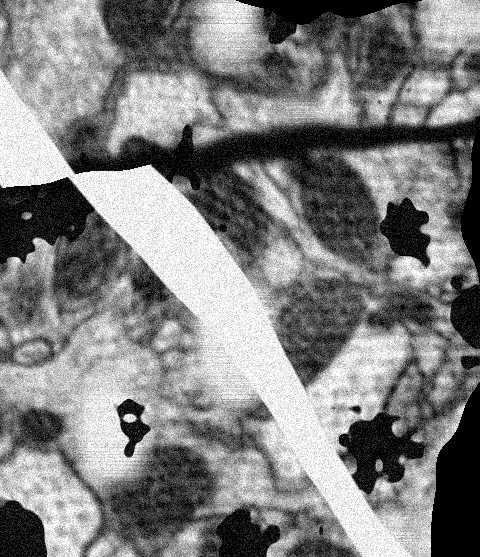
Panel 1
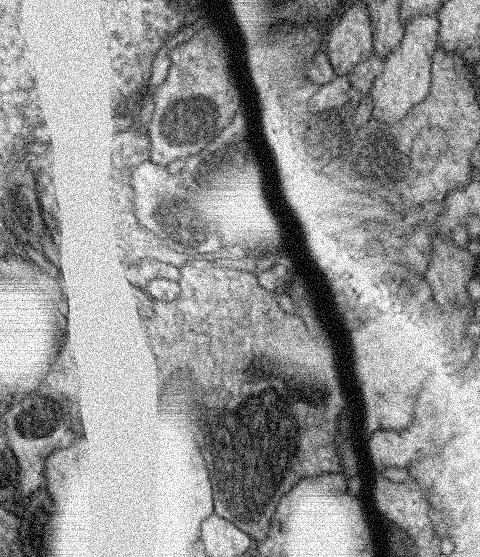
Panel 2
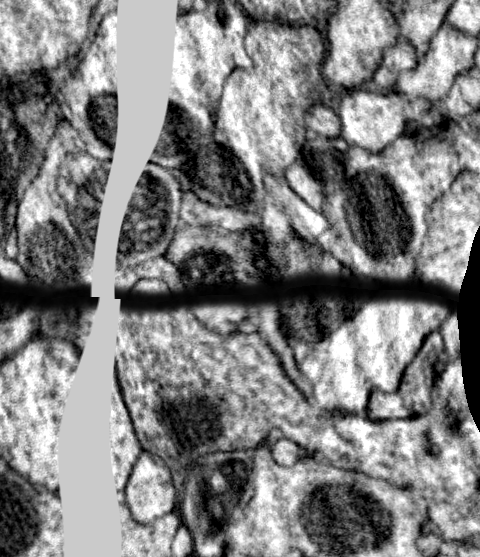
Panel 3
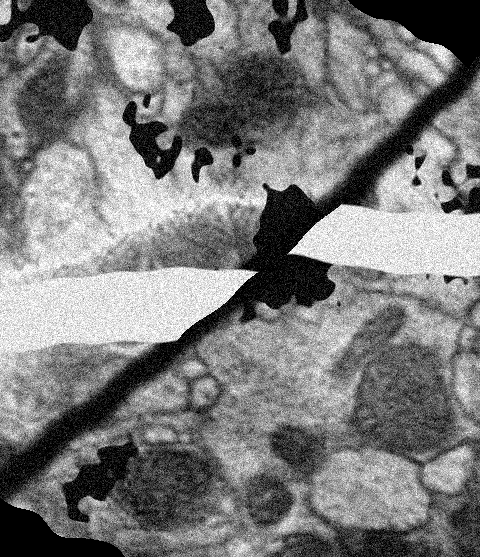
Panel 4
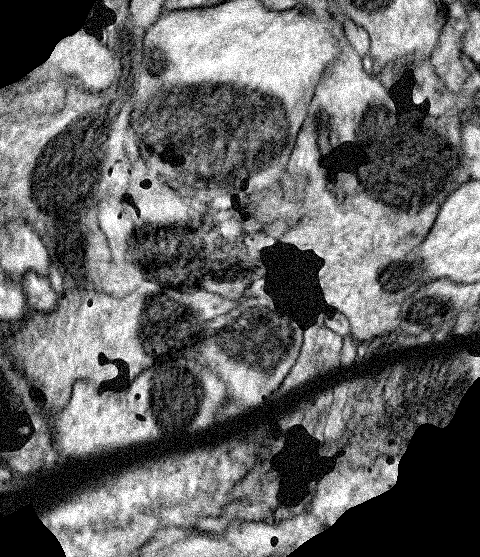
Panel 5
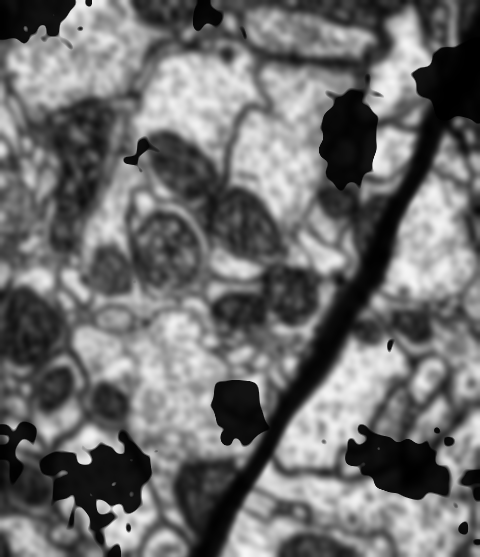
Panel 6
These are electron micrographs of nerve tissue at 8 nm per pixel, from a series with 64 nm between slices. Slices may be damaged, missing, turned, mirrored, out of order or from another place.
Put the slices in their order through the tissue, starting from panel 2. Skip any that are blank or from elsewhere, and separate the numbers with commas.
2, 4, 5, 1, 6, 3

